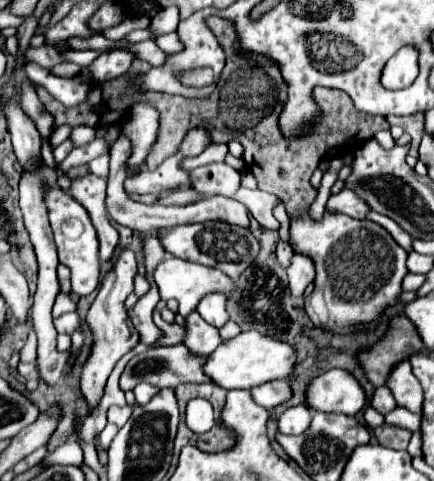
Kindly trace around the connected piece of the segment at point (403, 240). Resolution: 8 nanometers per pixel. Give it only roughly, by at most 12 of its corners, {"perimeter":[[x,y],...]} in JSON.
{"perimeter":[[374,211],[370,221],[382,225],[406,251],[412,251],[412,237],[390,217]]}

